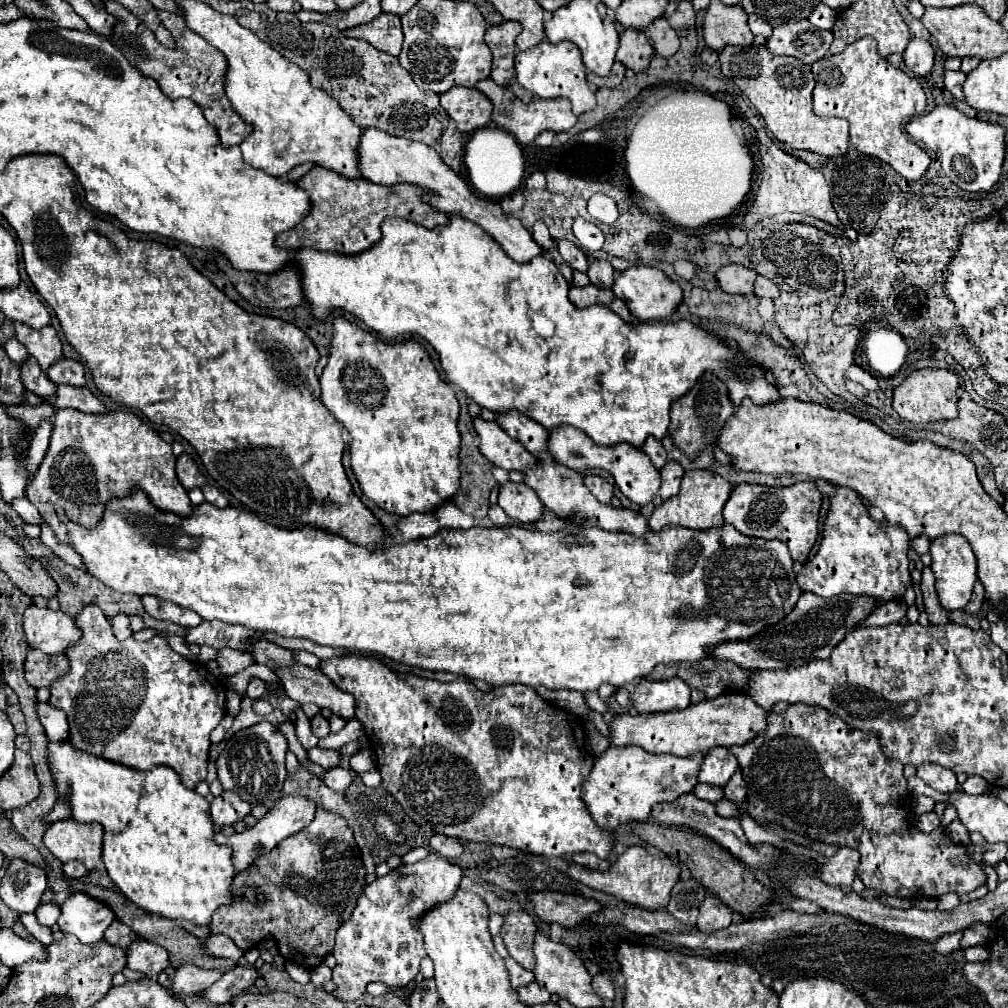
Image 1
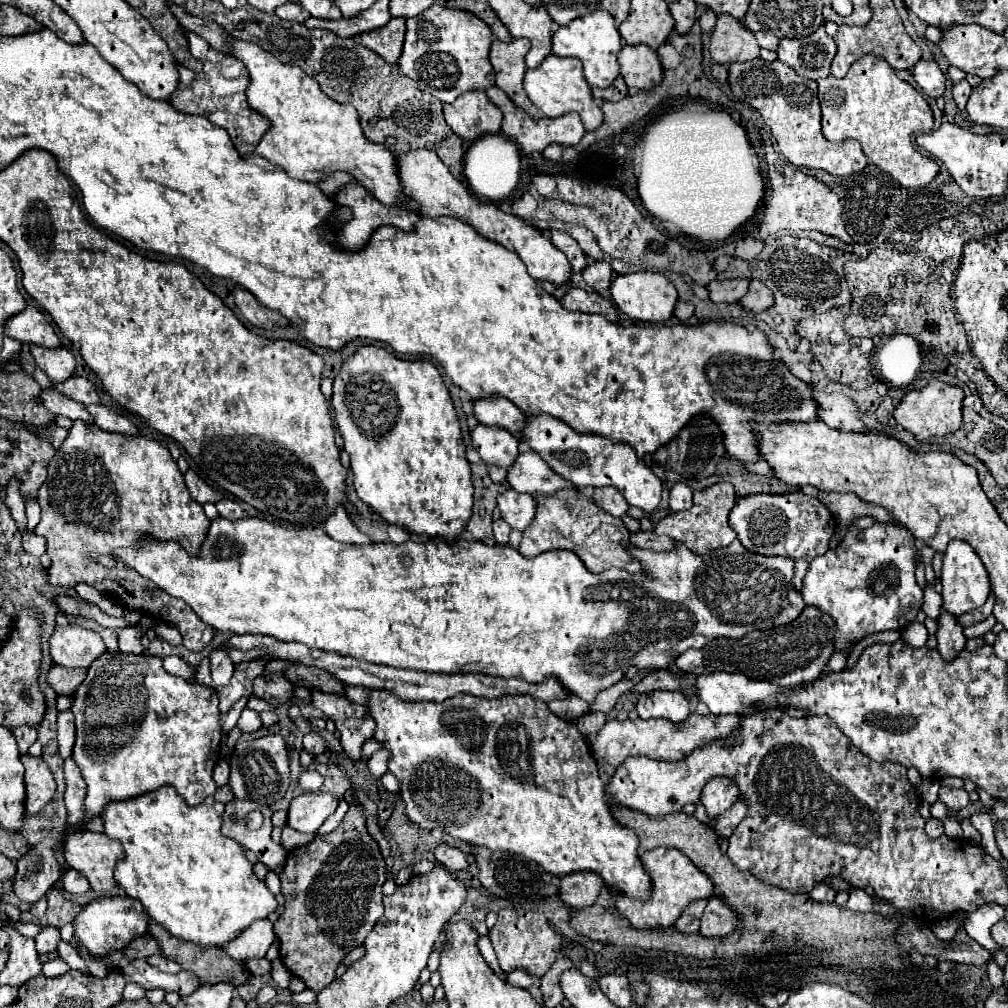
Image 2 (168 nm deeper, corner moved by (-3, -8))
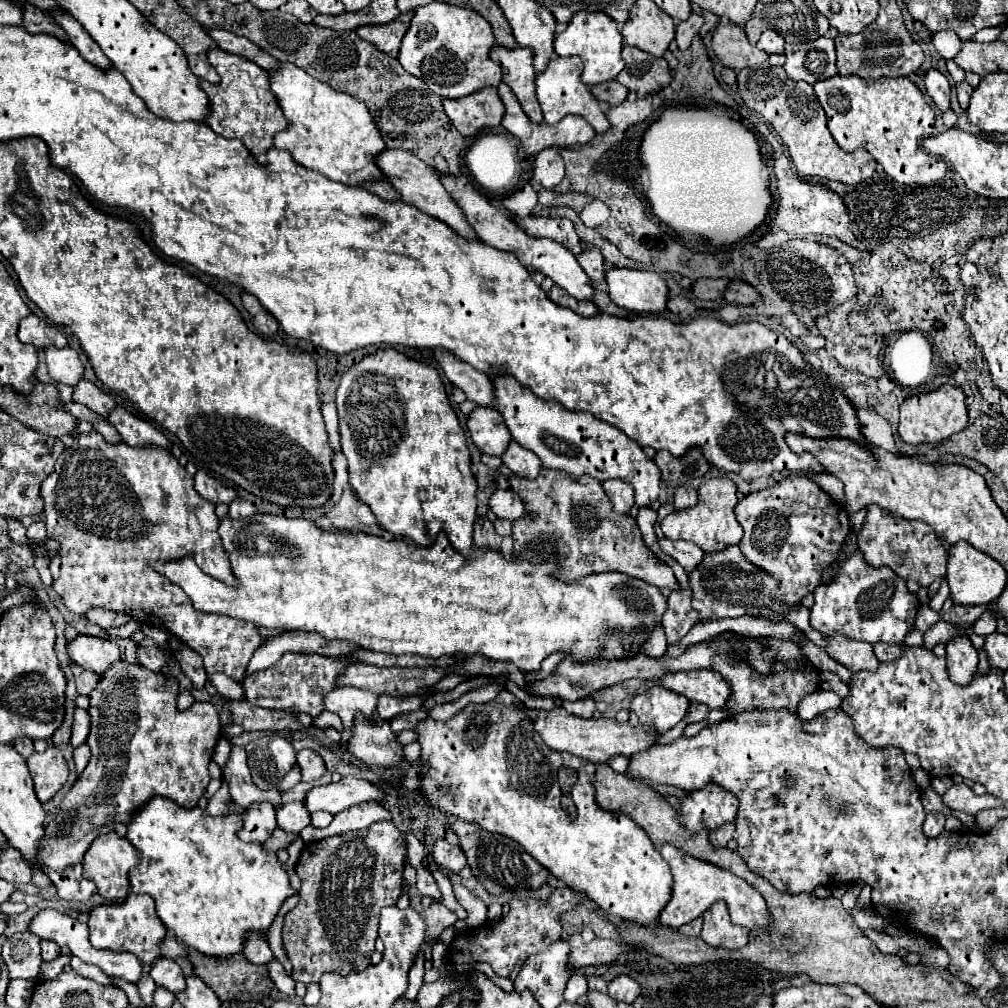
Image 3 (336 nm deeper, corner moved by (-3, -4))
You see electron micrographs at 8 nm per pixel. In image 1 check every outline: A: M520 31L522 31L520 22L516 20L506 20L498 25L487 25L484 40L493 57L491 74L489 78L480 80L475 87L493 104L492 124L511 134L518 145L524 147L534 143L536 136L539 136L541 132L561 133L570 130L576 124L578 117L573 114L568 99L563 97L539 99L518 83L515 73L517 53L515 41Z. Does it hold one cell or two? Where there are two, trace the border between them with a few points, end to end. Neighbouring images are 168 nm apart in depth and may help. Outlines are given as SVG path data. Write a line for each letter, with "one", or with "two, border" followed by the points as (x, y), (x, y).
A: two, border (489, 77), (500, 85), (507, 87), (526, 103), (534, 97)

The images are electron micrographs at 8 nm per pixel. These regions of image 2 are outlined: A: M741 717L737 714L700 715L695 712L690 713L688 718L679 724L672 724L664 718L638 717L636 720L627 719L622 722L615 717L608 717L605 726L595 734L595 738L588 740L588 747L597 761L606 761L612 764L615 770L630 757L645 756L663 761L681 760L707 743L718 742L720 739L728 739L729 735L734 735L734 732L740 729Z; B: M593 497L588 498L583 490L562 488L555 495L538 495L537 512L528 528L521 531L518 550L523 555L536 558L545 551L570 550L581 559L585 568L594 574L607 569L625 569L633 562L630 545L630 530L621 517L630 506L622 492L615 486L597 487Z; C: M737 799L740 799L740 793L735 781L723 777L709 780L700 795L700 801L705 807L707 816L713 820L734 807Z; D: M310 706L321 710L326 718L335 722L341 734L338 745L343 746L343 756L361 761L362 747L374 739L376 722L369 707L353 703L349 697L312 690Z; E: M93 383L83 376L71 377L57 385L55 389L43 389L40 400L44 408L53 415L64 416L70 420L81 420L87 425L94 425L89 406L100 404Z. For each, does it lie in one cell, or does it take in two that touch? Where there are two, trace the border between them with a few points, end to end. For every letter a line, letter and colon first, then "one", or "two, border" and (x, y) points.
A: one
B: two, border (591, 499), (603, 510), (620, 517)
C: one
D: one
E: two, border (54, 389), (71, 399), (80, 401), (88, 407)

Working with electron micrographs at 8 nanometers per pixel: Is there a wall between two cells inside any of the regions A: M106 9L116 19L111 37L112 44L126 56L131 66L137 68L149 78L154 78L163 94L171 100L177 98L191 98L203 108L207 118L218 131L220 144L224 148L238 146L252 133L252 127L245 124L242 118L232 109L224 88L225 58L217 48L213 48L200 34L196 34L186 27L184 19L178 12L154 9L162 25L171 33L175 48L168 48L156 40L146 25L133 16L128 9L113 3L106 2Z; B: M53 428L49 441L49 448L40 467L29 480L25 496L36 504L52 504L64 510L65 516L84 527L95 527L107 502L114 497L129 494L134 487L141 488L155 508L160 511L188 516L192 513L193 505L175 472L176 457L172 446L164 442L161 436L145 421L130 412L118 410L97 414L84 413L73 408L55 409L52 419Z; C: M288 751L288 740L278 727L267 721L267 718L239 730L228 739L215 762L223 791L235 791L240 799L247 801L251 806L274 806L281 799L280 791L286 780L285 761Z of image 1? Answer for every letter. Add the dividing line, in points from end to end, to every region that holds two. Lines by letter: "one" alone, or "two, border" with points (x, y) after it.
A: one
B: one
C: one

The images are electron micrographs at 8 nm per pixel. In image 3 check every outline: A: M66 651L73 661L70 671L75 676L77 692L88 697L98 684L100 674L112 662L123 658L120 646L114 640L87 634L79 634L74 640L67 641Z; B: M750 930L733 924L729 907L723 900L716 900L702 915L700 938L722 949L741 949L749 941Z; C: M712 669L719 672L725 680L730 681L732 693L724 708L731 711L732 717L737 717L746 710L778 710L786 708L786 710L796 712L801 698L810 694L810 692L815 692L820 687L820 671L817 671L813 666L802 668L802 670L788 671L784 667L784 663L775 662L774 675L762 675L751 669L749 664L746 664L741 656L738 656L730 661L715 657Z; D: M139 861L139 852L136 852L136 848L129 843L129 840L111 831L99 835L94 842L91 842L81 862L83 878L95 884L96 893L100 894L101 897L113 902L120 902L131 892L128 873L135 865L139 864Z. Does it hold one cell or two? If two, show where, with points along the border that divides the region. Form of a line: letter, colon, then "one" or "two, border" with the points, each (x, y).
A: two, border (72, 663), (90, 669), (99, 675)
B: one
C: one
D: one

